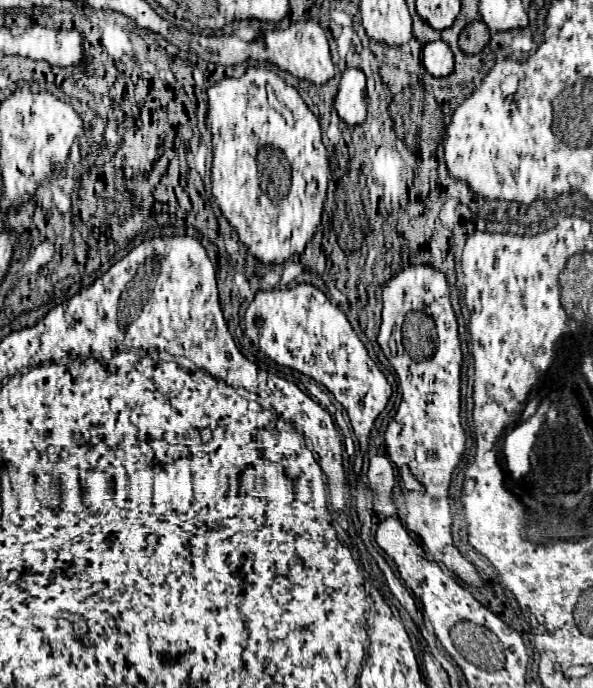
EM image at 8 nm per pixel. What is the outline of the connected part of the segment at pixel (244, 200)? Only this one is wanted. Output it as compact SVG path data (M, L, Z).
M250 67L242 77L222 79L208 89L208 127L212 131L214 143L212 193L224 217L238 231L240 241L262 263L284 263L294 253L302 253L320 225L330 179L330 165L328 151L322 143L320 123L300 93L286 85L274 71L264 67Z

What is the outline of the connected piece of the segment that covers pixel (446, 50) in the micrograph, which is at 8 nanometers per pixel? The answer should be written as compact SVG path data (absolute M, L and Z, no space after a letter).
M444 41L428 43L422 51L422 61L432 77L446 77L454 71L454 57L448 43Z

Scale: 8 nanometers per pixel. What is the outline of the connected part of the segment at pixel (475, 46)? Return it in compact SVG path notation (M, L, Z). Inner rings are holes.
M484 21L470 23L470 25L460 33L460 49L462 49L466 55L480 53L488 41L490 41L490 29L486 27Z

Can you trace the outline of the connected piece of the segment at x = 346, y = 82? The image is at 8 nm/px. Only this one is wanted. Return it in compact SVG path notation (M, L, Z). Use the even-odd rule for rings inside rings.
M360 69L344 71L334 107L350 127L366 121L366 75Z

